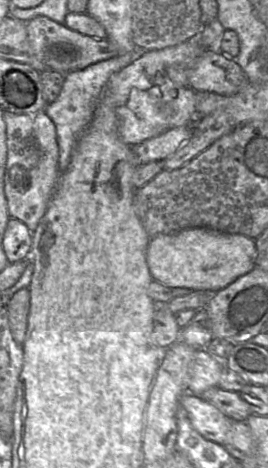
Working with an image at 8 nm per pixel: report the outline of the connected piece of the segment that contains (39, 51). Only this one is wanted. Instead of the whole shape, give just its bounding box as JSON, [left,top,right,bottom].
[25,16,118,73]

